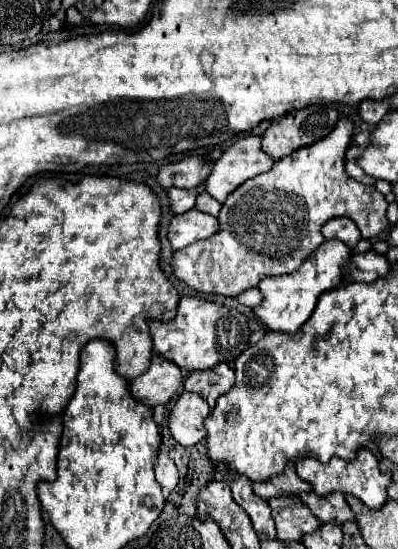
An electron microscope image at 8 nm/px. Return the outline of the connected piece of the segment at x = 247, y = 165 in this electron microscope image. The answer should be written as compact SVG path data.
M259 136L239 138L215 162L213 172L205 180L205 190L217 202L223 202L237 186L241 186L249 178L267 172L273 164L275 160L269 160L269 156L261 152Z

